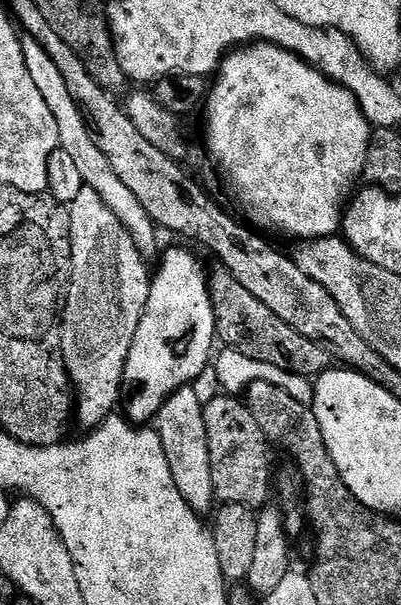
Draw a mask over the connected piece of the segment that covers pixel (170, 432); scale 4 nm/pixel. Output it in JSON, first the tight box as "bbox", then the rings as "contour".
{"bbox":[155,385,215,516],"contour":[[[192,385],[183,386],[169,395],[157,413],[155,429],[161,435],[163,452],[167,456],[167,464],[171,464],[171,474],[175,476],[179,492],[193,511],[205,516],[209,509],[214,509],[215,484],[211,480],[211,452],[207,448],[205,402],[193,389]]]}

